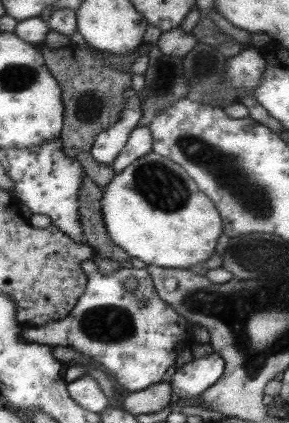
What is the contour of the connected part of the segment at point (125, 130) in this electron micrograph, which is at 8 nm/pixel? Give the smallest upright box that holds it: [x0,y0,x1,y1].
[90,89,142,167]

